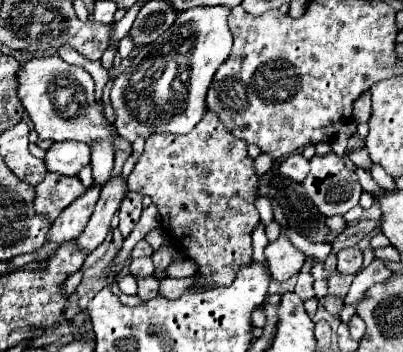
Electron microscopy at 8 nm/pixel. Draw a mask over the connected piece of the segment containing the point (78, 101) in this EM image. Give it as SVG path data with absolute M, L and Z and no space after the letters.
M59 56L33 58L21 64L17 72L17 80L19 80L17 96L23 108L27 110L33 122L33 130L39 134L39 138L43 140L49 138L55 142L79 140L79 142L87 142L89 146L103 140L113 142L111 124L95 104L93 78L83 68L71 66L63 62Z

